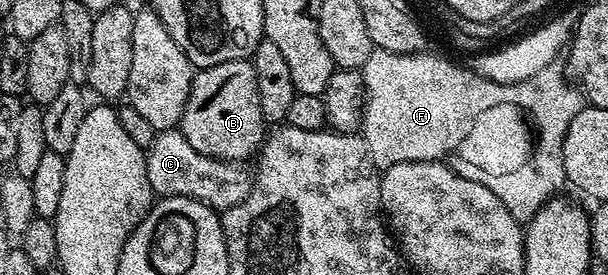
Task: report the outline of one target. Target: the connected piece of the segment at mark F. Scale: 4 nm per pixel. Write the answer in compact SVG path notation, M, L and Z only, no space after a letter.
M375 51L368 57L368 61L361 67L362 80L366 82L366 102L364 104L364 114L360 134L366 140L370 150L370 160L379 169L385 169L397 163L411 163L412 161L432 161L433 163L445 163L460 177L468 177L468 181L476 181L484 185L484 189L492 189L500 201L504 201L504 209L512 213L512 217L519 223L525 225L537 213L541 207L550 199L559 194L561 187L567 186L566 174L564 173L564 133L568 133L568 125L572 117L584 105L583 96L577 86L572 85L567 72L558 68L558 65L551 65L540 69L534 76L528 77L514 84L498 84L492 80L480 77L476 72L471 71L469 66L453 63L450 59L441 59L438 55L426 55L427 53L415 53L413 55L401 55L391 51Z

